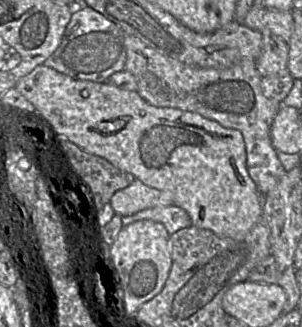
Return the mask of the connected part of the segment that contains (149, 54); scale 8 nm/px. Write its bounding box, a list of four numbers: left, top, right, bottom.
[125,33,286,195]

